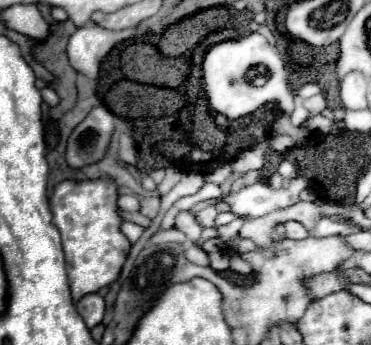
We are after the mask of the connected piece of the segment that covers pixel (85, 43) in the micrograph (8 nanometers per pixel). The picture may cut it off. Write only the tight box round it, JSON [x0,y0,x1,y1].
[68,23,136,81]

